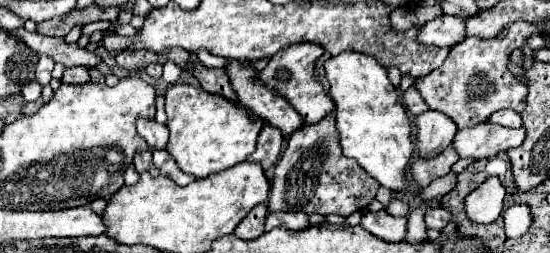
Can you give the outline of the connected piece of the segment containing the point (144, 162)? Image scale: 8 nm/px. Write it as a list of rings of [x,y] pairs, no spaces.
[[[144,150],[144,152],[136,152],[134,154],[134,166],[136,170],[142,172],[150,172],[150,174],[158,174],[158,168],[152,164],[152,150]]]

